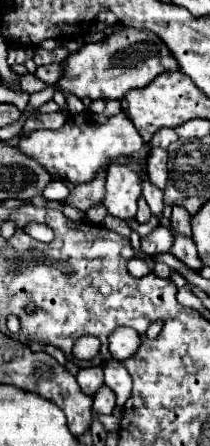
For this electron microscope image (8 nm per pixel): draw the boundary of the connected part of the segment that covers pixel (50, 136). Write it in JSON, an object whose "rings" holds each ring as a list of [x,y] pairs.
{"rings":[[[80,113],[80,115],[70,115],[68,121],[58,131],[34,131],[22,137],[18,149],[34,157],[40,165],[44,165],[54,179],[66,177],[78,185],[92,181],[98,169],[106,165],[110,157],[138,153],[142,145],[144,145],[142,137],[124,113],[118,113],[114,117],[94,117],[90,113]]]}

